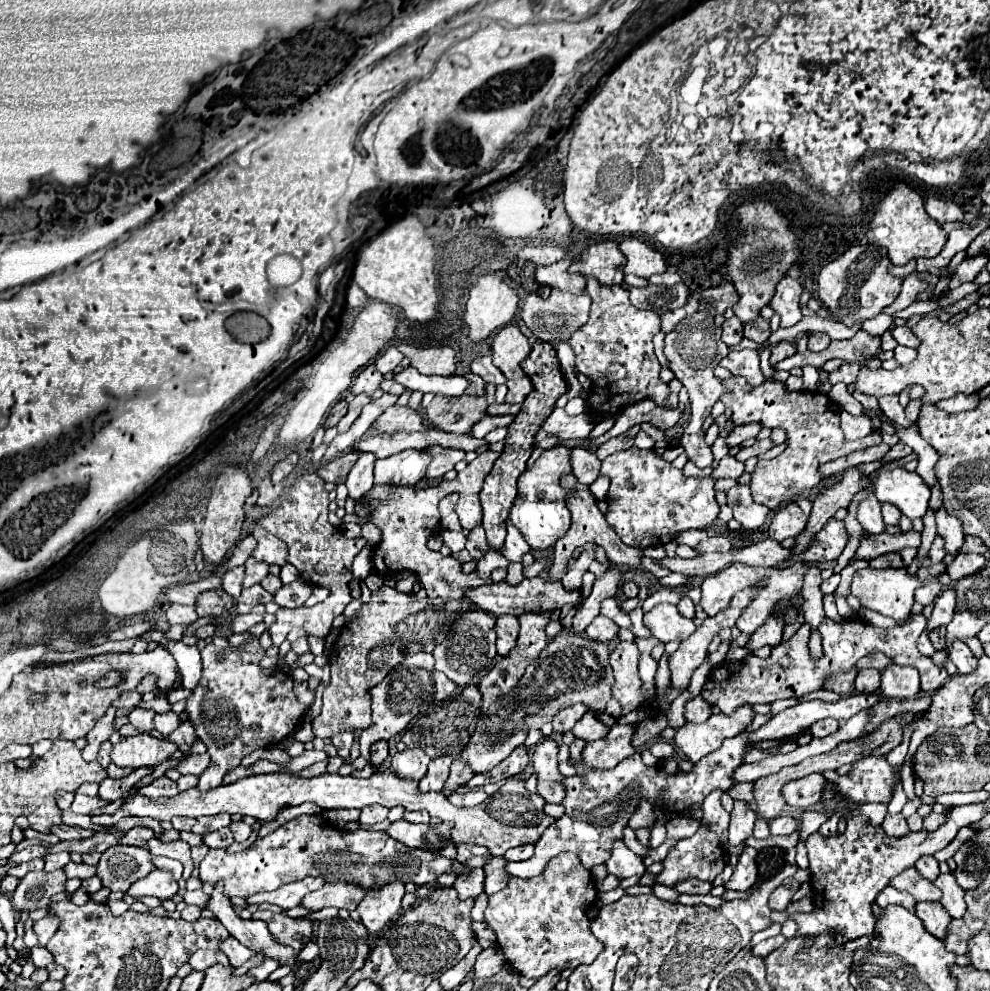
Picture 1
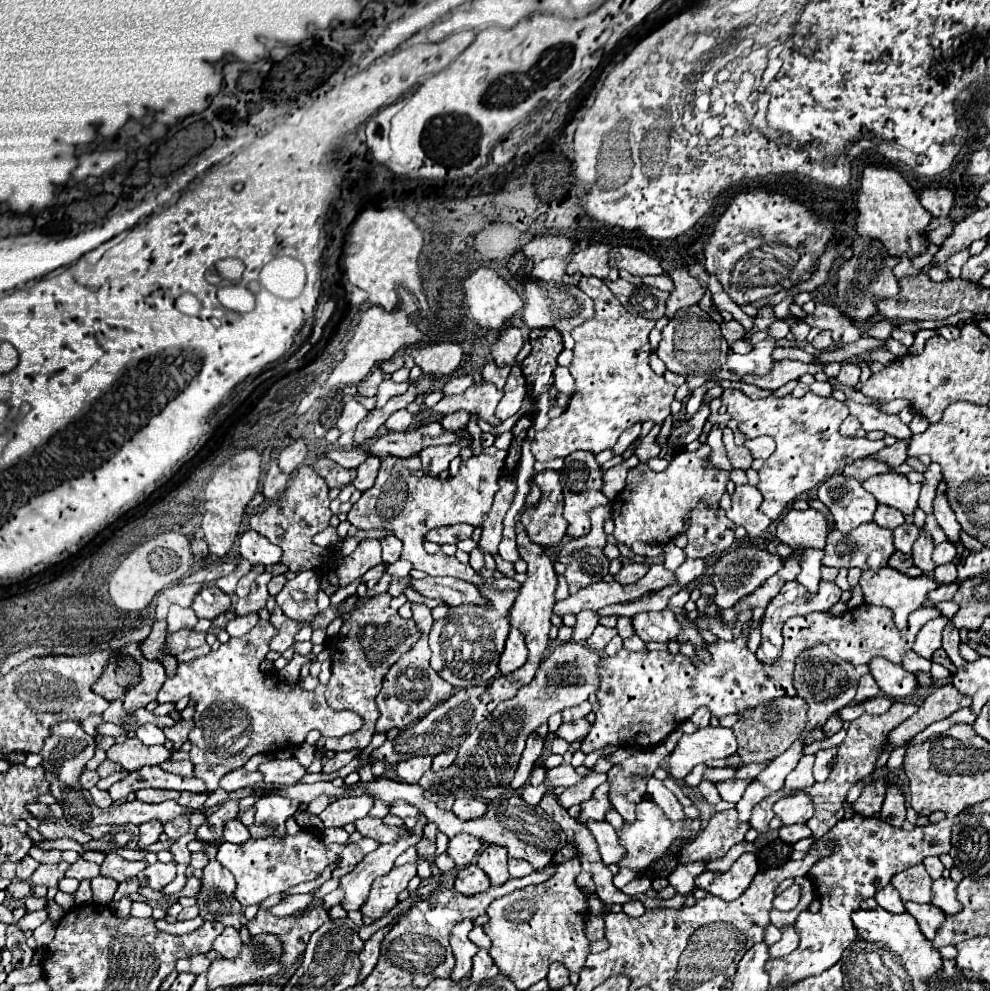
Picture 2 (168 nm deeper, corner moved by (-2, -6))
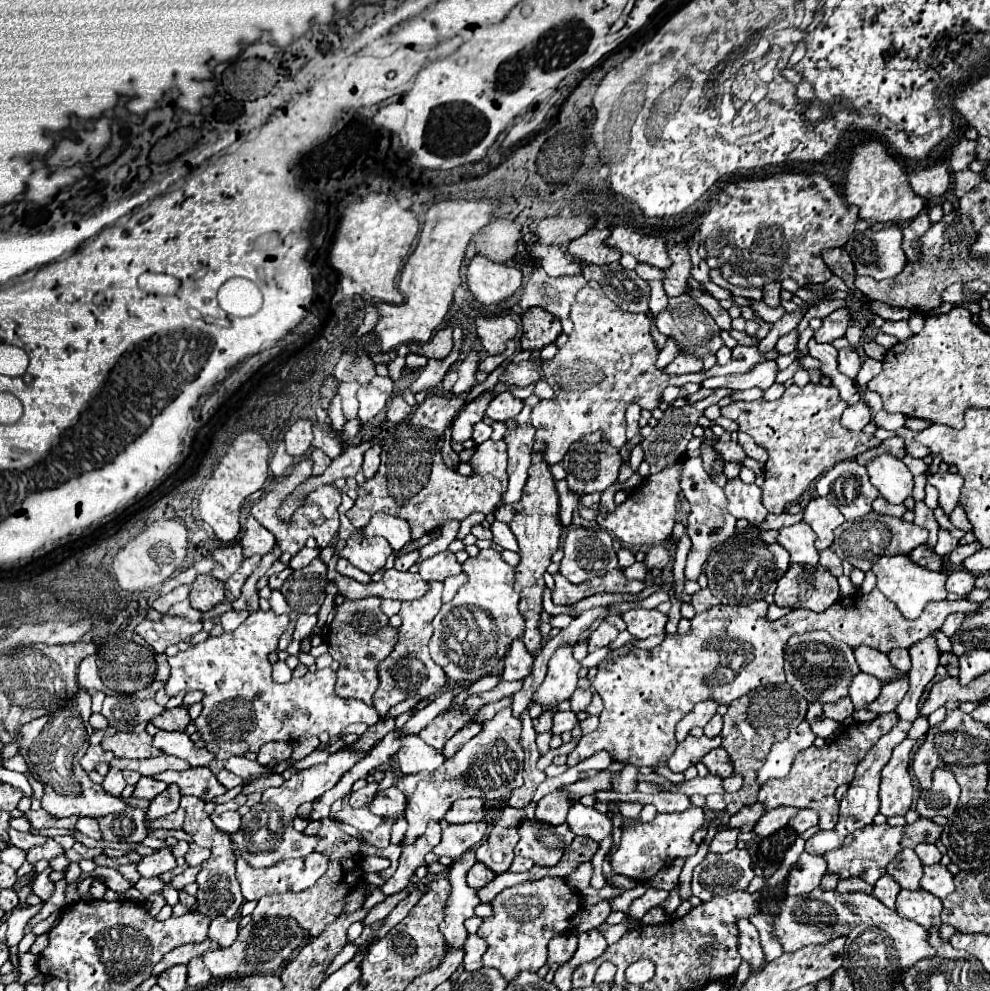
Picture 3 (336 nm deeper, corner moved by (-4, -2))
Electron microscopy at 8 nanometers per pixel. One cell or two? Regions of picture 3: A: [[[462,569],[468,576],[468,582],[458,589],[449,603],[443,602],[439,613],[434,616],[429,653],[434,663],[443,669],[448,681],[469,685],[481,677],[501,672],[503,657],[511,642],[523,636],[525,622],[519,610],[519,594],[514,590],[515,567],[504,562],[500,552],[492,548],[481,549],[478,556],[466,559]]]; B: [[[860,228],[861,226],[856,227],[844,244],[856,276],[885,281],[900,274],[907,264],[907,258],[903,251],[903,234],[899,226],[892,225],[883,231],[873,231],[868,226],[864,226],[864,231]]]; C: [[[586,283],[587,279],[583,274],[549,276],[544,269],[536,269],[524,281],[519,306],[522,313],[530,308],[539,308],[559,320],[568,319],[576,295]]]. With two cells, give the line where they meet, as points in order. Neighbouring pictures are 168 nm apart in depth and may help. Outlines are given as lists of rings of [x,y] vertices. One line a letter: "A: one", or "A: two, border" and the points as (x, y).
A: one
B: one
C: one

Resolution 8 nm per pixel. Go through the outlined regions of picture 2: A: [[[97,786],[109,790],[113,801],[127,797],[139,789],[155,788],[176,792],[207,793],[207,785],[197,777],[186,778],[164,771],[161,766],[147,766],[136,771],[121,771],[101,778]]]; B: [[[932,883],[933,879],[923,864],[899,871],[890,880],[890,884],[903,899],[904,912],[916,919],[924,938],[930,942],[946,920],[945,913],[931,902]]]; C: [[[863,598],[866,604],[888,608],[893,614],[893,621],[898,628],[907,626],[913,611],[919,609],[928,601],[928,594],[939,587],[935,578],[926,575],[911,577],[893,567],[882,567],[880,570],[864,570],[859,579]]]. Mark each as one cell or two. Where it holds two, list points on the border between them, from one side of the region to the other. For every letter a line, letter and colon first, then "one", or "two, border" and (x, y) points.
A: two, border (129, 772), (119, 780), (109, 790)
B: two, border (904, 902), (906, 900), (931, 902)
C: one

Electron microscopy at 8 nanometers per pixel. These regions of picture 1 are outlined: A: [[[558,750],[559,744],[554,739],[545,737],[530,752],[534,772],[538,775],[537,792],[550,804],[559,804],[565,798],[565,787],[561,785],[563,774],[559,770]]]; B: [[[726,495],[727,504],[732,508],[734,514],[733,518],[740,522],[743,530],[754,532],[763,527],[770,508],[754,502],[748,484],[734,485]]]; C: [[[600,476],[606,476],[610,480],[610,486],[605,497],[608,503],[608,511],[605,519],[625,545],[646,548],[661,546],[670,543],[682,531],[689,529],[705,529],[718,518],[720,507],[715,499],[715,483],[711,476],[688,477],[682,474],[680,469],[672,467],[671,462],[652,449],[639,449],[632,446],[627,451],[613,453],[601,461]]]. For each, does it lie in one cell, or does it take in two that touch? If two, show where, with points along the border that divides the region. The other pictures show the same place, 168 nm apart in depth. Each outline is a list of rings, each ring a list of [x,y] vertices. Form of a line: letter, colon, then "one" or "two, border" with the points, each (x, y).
A: one
B: one
C: one

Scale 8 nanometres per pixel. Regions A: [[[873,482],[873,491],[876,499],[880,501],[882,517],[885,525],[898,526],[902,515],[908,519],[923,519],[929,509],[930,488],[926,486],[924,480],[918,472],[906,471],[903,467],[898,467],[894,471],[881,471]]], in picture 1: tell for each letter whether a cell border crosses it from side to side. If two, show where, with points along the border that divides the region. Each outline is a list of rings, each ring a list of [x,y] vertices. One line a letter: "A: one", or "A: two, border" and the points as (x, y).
A: two, border (881, 504), (890, 502), (902, 514)

